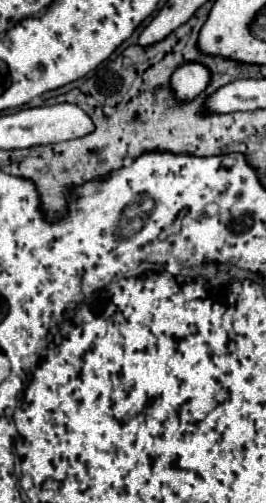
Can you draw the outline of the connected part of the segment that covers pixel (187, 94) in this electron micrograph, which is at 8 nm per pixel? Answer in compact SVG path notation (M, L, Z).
M187 63L175 71L171 77L171 87L175 89L175 97L179 101L187 101L197 97L209 85L209 71L199 63Z

